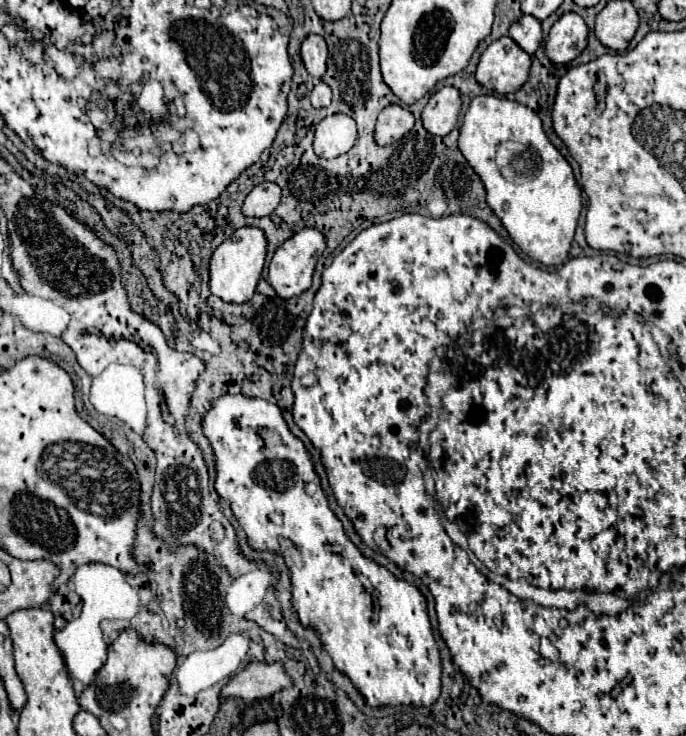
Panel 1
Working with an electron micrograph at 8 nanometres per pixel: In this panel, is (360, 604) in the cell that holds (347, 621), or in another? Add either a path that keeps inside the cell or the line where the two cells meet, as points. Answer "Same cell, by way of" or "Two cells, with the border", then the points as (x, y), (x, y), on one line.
Same cell, by way of (352, 613)

